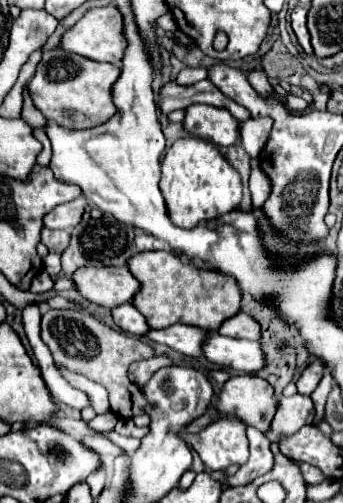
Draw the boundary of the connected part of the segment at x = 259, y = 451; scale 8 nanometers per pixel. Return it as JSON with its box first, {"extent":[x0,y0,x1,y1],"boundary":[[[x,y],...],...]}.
{"extent":[230,427,272,485],"boundary":[[[248,427],[246,429],[246,437],[249,443],[248,463],[244,467],[240,467],[230,479],[230,485],[246,485],[252,479],[264,475],[266,471],[272,469],[272,451],[270,450],[270,441],[266,439],[264,433],[260,433],[258,429]]]}

